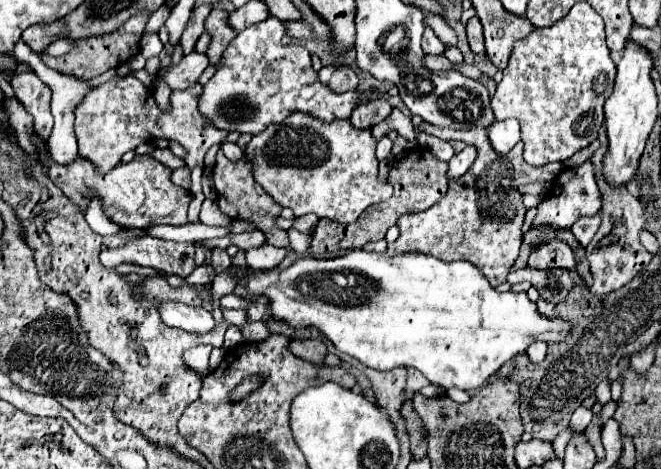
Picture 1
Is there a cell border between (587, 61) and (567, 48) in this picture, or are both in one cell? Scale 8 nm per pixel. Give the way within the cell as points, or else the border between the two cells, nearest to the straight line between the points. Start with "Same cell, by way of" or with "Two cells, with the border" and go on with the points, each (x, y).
Same cell, by way of (577, 51)

